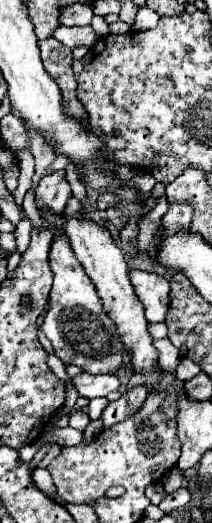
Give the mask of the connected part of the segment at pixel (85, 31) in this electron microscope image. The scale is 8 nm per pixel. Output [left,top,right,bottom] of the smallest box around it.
[53,26,97,48]

